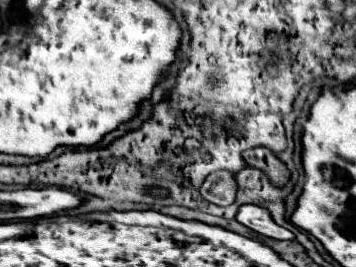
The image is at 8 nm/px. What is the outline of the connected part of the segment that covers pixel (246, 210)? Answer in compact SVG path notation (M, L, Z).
M243 204L239 206L235 220L241 222L243 226L247 226L249 230L267 236L267 238L275 238L275 240L295 240L295 234L287 228L281 228L273 222L273 218L269 216L267 210L255 206L255 204Z

